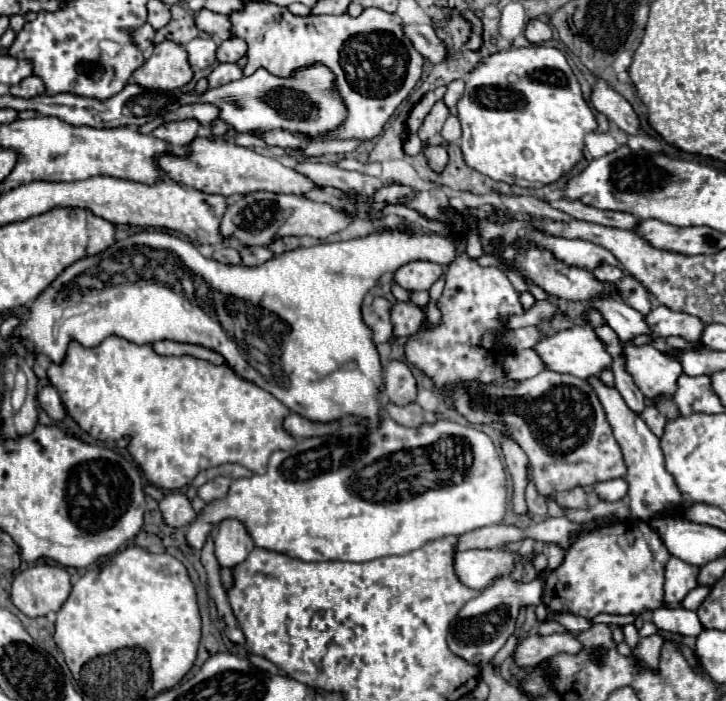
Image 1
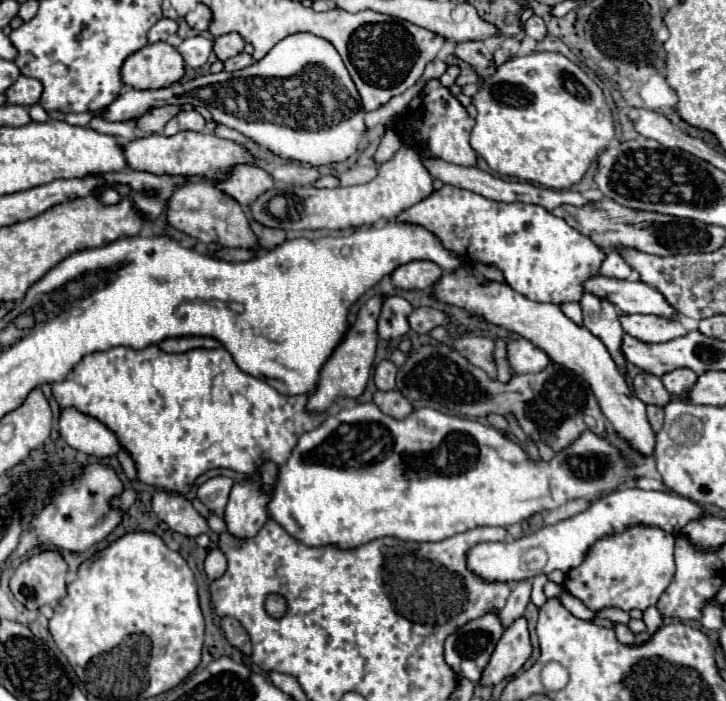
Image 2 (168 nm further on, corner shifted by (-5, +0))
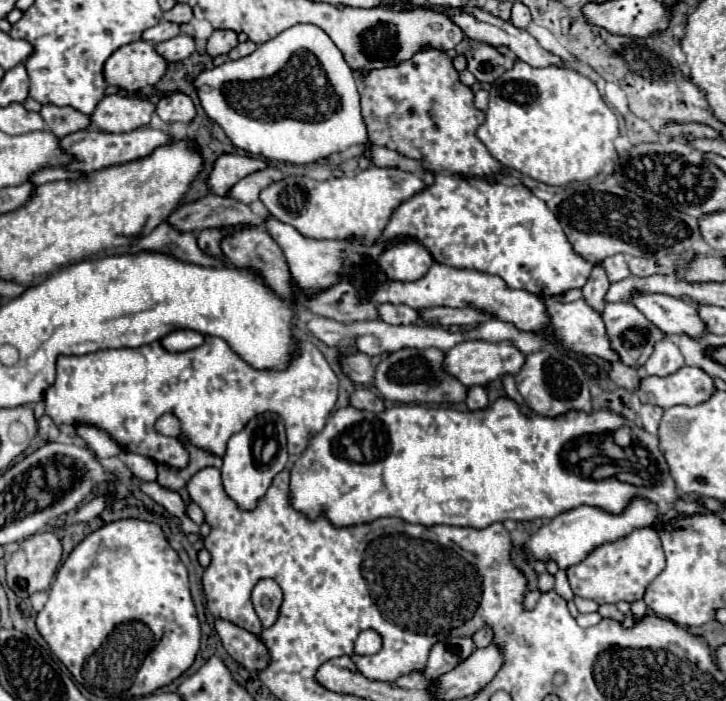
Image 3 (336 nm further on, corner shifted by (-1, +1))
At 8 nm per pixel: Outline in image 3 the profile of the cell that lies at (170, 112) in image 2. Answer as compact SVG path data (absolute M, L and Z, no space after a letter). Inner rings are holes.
M107 95L103 97L95 111L91 113L91 127L107 131L107 133L121 133L133 131L149 123L155 105L149 101L139 101L135 97L121 97L121 95Z

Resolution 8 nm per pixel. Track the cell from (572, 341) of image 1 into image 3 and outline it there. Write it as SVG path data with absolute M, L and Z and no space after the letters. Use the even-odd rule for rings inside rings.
M463 341L451 349L445 351L445 357L443 357L443 369L459 379L465 387L471 387L471 385L485 385L487 381L493 381L505 373L511 373L511 375L517 375L521 365L525 361L525 355L519 353L519 349L515 349L509 341L503 341L503 343L487 343L487 341Z

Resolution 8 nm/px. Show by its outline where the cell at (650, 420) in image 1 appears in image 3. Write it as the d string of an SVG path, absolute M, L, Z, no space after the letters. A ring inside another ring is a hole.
M641 405L639 415L641 415L641 421L643 421L643 427L649 433L657 433L659 421L663 417L663 409L661 407L655 407L655 405Z

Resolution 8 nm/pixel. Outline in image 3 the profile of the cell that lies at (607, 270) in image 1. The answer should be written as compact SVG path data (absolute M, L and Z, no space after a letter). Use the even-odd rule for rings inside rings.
M613 255L613 257L607 257L603 261L603 267L607 269L607 277L611 283L615 281L621 281L621 279L627 279L631 275L629 267L627 267L627 261L625 261L625 255Z

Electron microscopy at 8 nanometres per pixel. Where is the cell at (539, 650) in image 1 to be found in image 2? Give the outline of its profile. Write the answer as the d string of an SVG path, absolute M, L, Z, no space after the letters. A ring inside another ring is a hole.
M517 618L513 626L509 626L495 646L495 654L491 654L491 662L483 672L481 684L499 684L503 678L517 674L523 664L531 658L533 646L527 630L525 618Z

